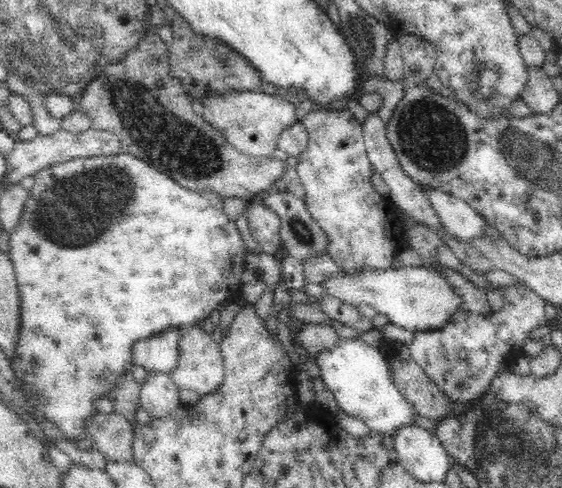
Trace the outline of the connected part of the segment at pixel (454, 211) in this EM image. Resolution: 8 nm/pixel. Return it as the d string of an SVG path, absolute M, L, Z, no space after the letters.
M418 184L418 191L426 198L426 201L438 212L438 215L446 226L448 232L458 238L471 238L479 232L480 226L486 222L465 201L451 196L449 193L436 187Z

